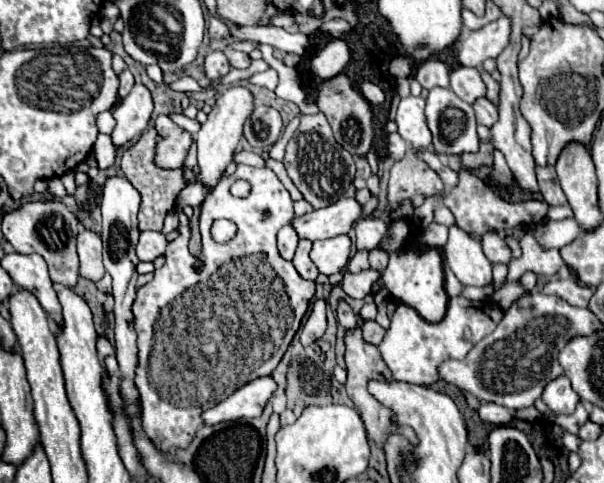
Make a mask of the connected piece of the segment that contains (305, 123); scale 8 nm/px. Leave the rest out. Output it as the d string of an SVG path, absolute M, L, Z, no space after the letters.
M322 113L300 117L300 125L286 145L286 155L282 163L288 171L288 177L296 185L296 189L304 195L304 199L314 209L322 209L336 203L344 195L344 183L348 189L356 173L354 155L348 151L342 151Z

